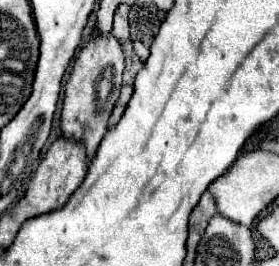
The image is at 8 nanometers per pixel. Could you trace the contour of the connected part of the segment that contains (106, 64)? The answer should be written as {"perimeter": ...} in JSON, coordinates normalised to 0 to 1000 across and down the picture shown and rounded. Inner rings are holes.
{"perimeter":[[[326,128],[305,180],[283,188],[262,271],[233,316],[233,376],[226,376],[226,421],[219,421],[219,504],[233,519],[262,519],[269,534],[290,534],[312,564],[312,594],[333,602],[376,496],[384,459],[398,436],[398,414],[427,368],[434,338],[434,271],[448,256],[448,218],[427,158],[405,128],[391,135],[348,135]]]}

